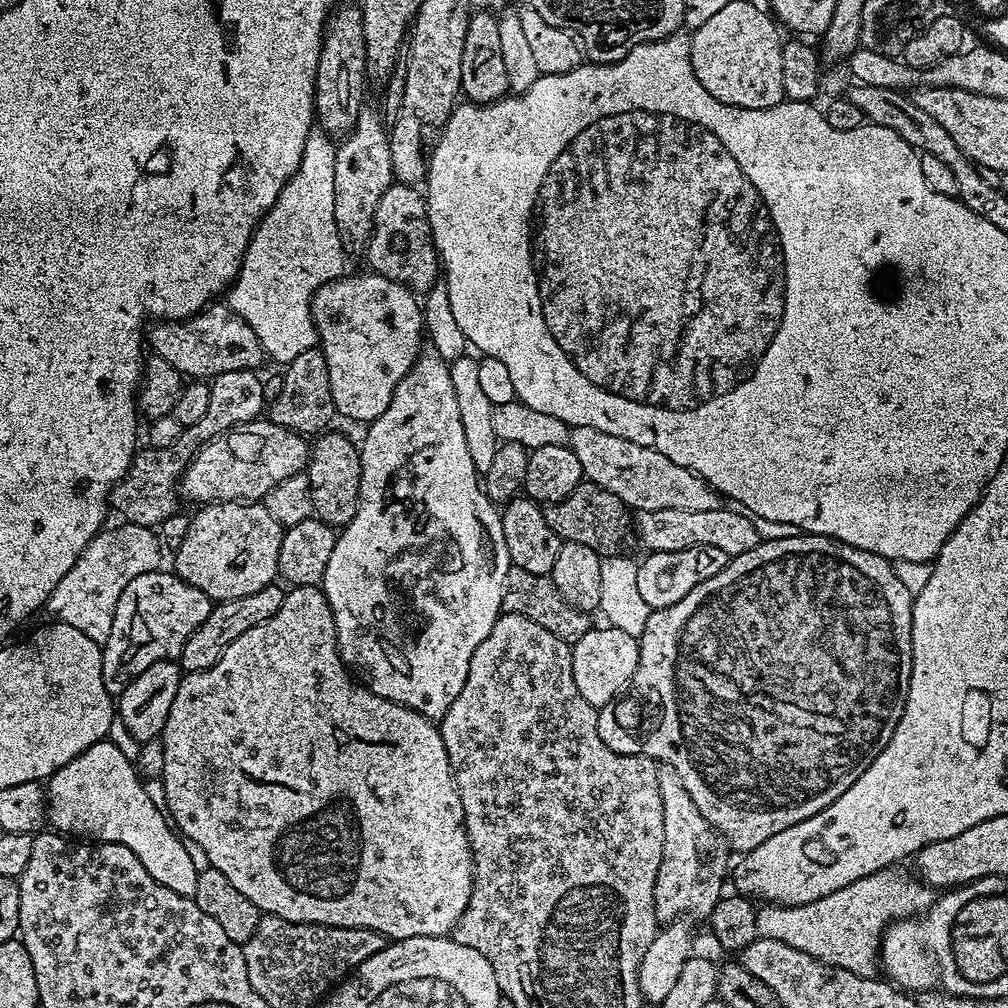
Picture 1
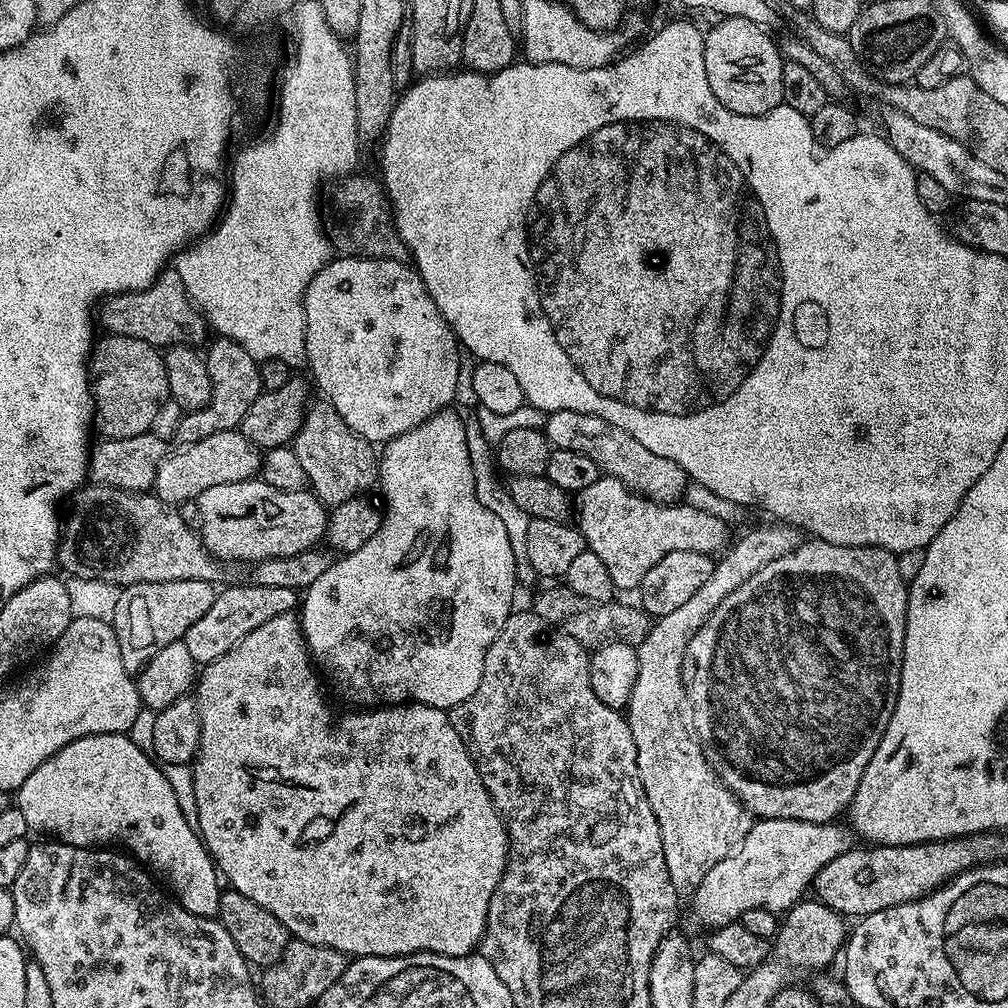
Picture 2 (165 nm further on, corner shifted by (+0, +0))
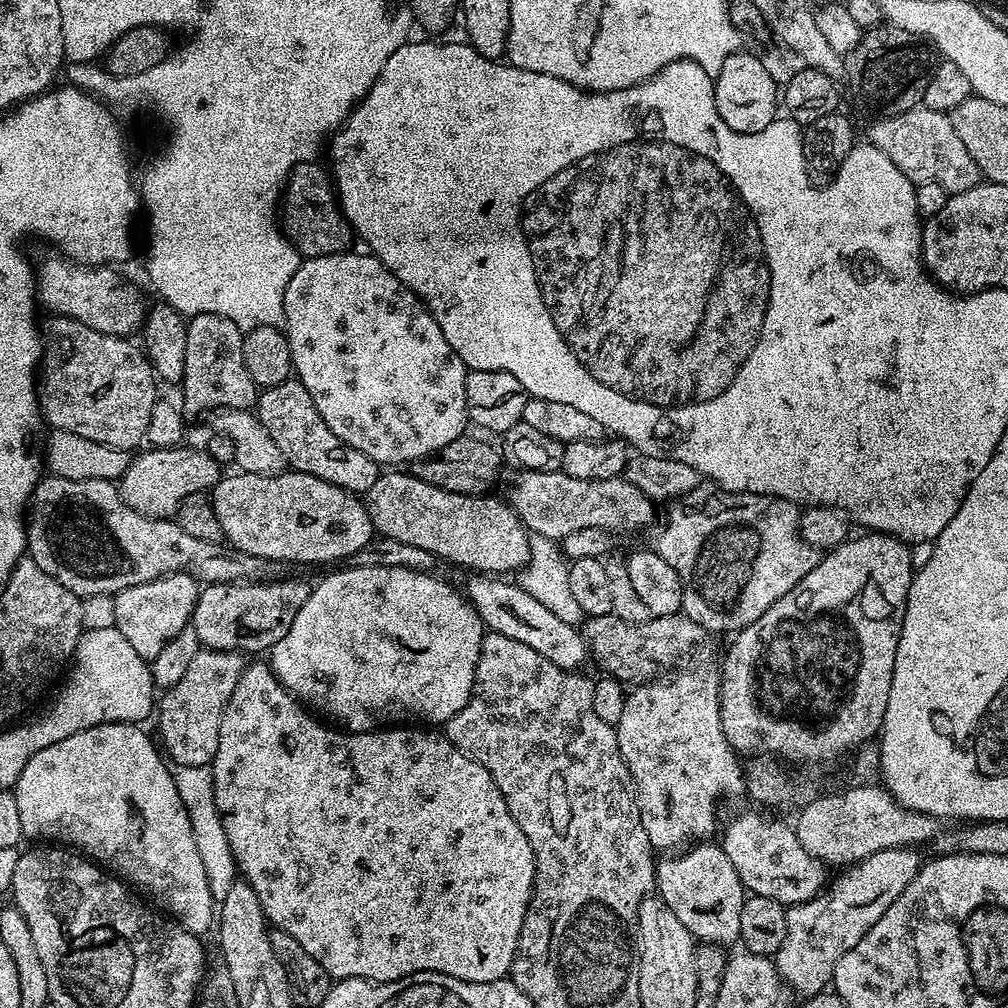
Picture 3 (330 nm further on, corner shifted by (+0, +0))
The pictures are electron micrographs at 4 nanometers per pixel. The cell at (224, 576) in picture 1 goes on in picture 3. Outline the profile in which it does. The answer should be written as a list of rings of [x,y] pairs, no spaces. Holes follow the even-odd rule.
[[[285,470],[276,476],[241,471],[237,471],[235,475],[225,475],[210,492],[223,539],[235,551],[281,562],[298,560],[324,564],[327,560],[338,559],[339,556],[355,557],[374,539],[372,520],[368,517],[365,501],[359,495],[342,490],[330,482],[322,482],[322,478],[314,478],[310,474],[295,470]]]

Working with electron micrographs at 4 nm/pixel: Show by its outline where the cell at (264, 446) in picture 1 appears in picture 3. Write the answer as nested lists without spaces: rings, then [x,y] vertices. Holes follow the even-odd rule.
[[[184,447],[141,451],[141,456],[129,463],[122,477],[122,492],[133,508],[138,508],[149,516],[172,518],[175,517],[182,498],[199,492],[207,493],[215,488],[216,483],[222,479],[222,464],[211,456],[207,447]]]

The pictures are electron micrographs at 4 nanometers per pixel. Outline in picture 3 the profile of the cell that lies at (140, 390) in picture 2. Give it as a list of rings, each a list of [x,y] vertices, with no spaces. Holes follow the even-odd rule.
[[[60,318],[57,321],[56,332],[64,336],[65,342],[68,343],[68,353],[65,354],[60,369],[45,384],[43,381],[42,395],[38,400],[43,419],[45,416],[52,423],[53,429],[73,432],[82,438],[102,442],[111,448],[139,449],[139,444],[145,443],[150,426],[150,414],[158,399],[158,377],[152,370],[145,349],[137,341],[136,345],[135,339],[102,334],[98,330],[90,330],[90,326],[82,326],[71,318]]]

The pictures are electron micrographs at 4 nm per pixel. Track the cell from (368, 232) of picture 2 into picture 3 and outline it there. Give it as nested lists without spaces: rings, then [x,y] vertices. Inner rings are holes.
[[[301,160],[289,173],[282,193],[282,231],[301,257],[329,256],[353,247],[354,229],[340,207],[333,177],[312,160]]]

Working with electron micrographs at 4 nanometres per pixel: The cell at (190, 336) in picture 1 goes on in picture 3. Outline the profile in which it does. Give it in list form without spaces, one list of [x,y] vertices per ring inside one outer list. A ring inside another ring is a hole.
[[[63,255],[48,256],[35,269],[36,294],[41,305],[61,317],[71,318],[90,330],[111,336],[131,337],[141,331],[147,317],[150,300],[136,284],[108,266],[77,264]]]

